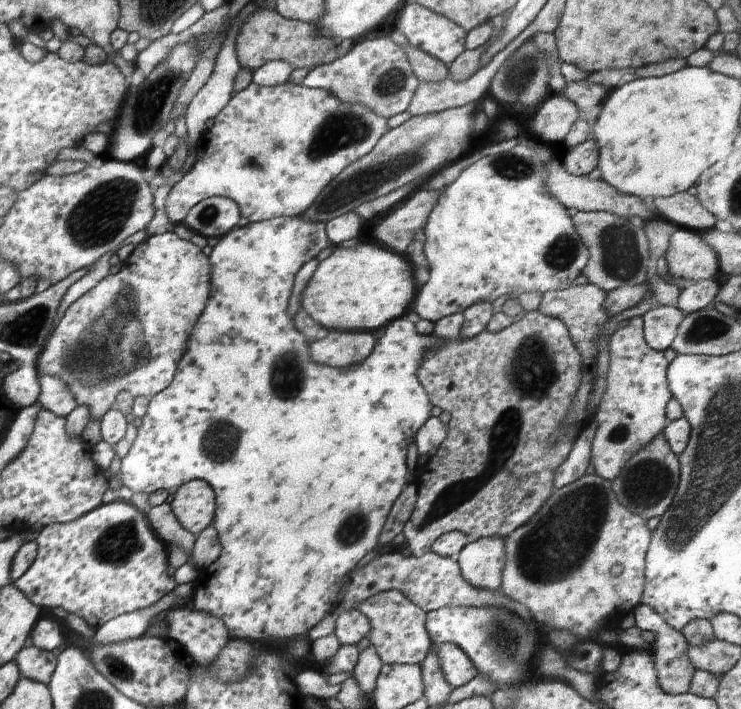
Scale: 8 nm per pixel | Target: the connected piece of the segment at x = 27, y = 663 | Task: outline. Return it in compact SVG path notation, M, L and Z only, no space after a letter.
M34 645L22 648L15 659L18 668L21 669L21 678L48 685L56 668L57 655L57 652L46 652Z

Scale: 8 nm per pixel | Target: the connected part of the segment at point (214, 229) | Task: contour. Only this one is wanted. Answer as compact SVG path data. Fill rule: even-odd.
M208 197L190 209L184 224L207 238L220 238L238 227L240 218L240 208L231 198Z

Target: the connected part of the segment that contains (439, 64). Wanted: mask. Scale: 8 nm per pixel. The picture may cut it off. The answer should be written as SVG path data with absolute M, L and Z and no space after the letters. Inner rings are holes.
M408 44L404 46L408 62L419 82L442 82L449 76L449 70L441 60Z

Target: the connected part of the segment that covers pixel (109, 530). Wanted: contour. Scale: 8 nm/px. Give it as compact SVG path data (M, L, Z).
M113 501L102 504L88 515L69 523L50 523L35 539L38 552L32 566L12 583L21 589L34 604L47 608L60 606L68 614L80 616L88 626L98 628L121 614L136 612L156 604L163 596L173 592L176 581L167 559L167 545L149 525L145 513L129 502Z

